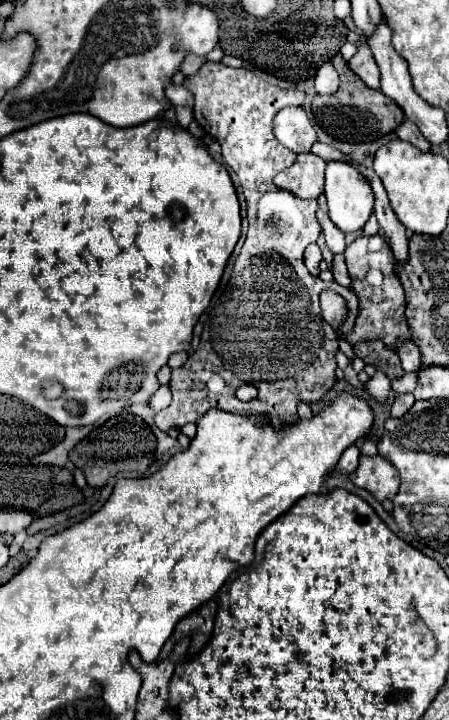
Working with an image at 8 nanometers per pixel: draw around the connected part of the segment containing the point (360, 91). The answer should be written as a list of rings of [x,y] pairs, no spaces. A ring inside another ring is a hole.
[[[341,54],[333,56],[331,62],[333,62],[335,70],[341,74],[339,90],[329,96],[317,94],[311,102],[311,110],[313,110],[317,124],[331,138],[335,138],[339,142],[373,142],[373,140],[379,140],[385,134],[393,132],[403,122],[403,118],[405,118],[403,110],[395,104],[395,100],[385,96],[381,90],[367,88],[363,84],[363,80],[347,68],[347,62],[341,58]]]

